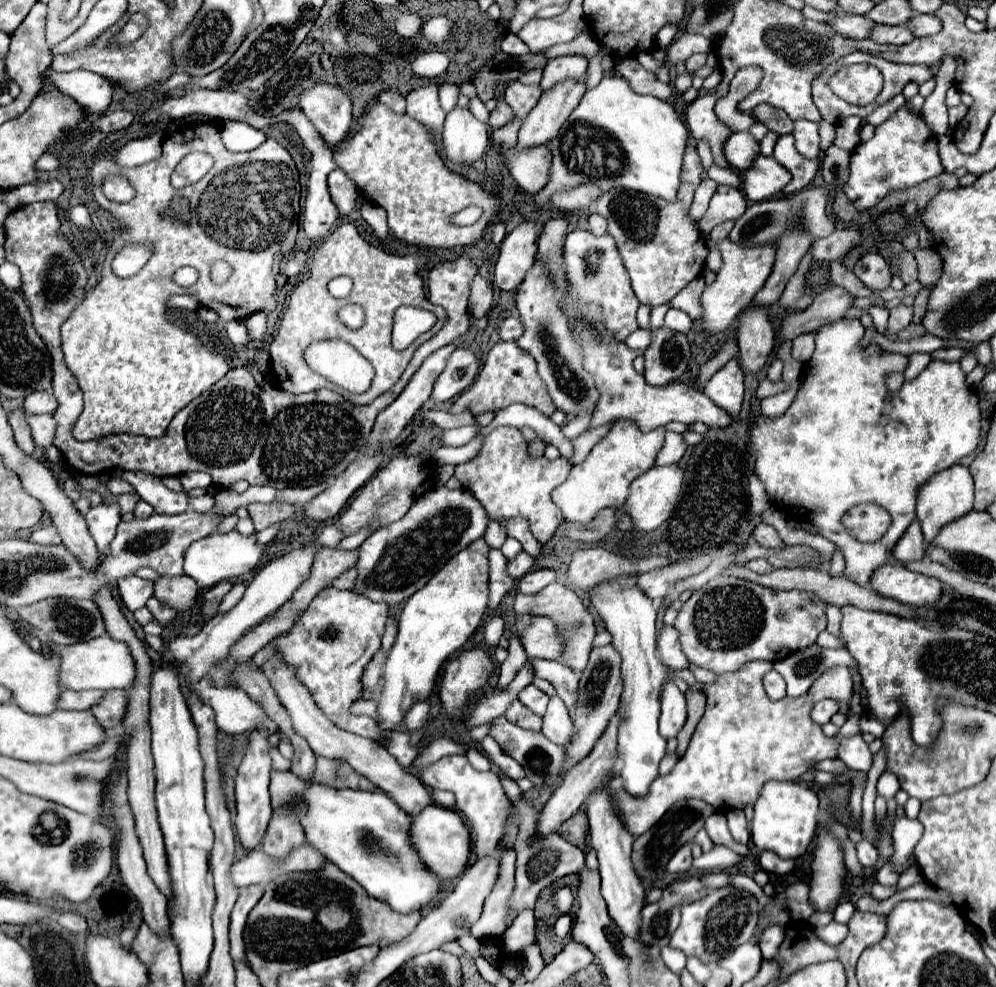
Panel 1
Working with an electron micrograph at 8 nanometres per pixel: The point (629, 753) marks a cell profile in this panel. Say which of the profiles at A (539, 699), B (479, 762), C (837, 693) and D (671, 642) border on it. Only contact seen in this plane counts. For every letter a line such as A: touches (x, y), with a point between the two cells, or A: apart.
A: apart
B: apart
C: touches (637, 796)
D: touches (660, 658)

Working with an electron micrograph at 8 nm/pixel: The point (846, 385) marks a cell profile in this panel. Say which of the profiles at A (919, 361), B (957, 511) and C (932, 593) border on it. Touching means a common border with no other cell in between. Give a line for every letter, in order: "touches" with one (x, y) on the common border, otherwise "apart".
A: touches (920, 372)
B: touches (926, 482)
C: touches (876, 570)

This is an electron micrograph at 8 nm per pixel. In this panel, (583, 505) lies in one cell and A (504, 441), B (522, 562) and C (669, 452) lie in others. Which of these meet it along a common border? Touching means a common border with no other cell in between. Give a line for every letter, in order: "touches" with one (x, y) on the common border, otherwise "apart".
A: touches (555, 488)
B: apart
C: touches (660, 448)

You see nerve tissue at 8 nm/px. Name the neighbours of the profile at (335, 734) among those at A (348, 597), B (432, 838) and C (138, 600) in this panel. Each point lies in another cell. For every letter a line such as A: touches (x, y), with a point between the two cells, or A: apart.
A: touches (315, 701)
B: touches (423, 809)
C: apart

